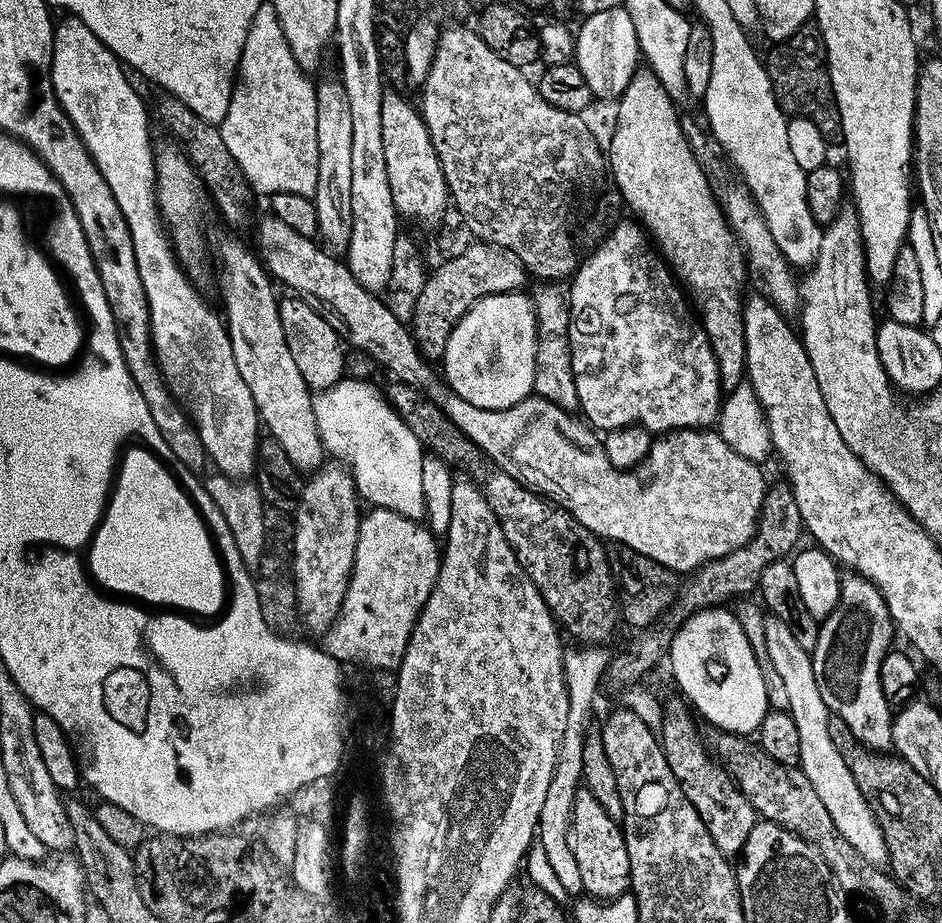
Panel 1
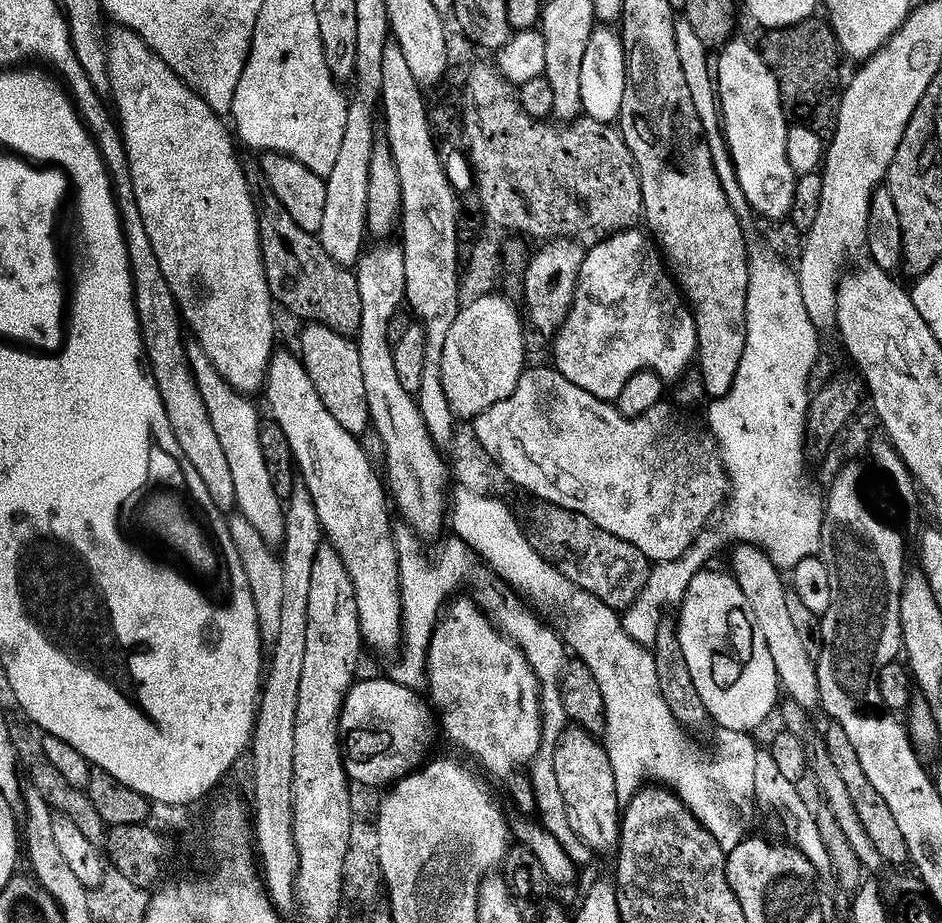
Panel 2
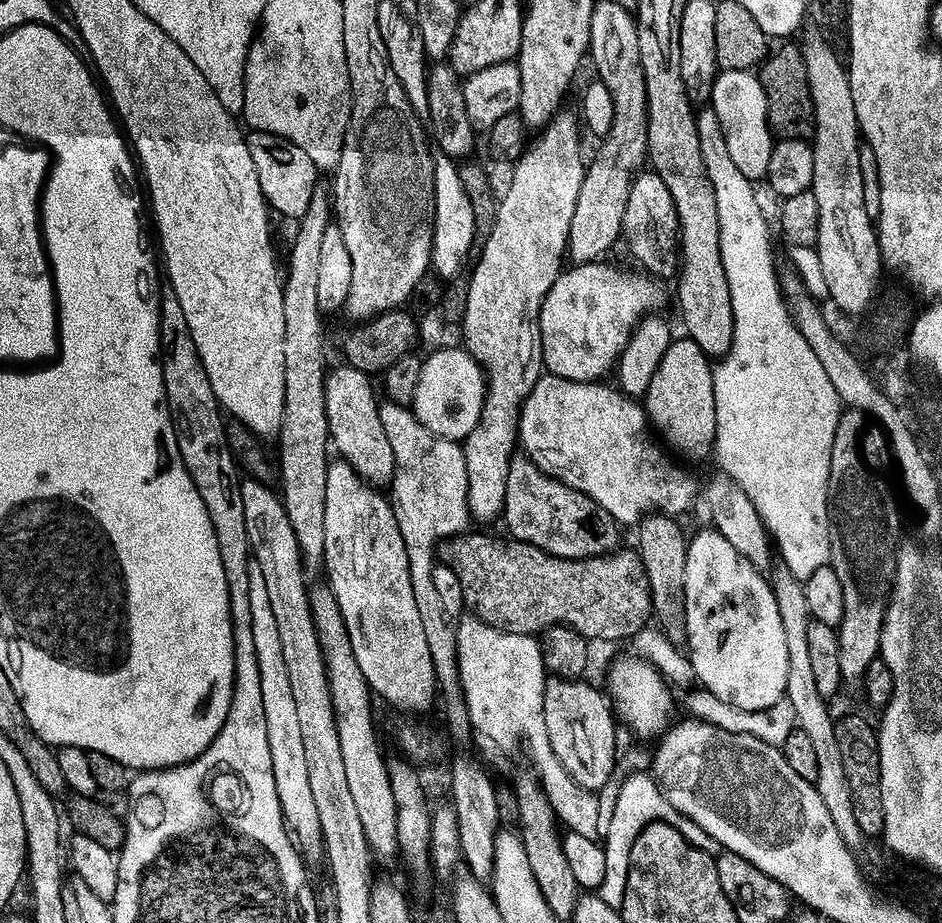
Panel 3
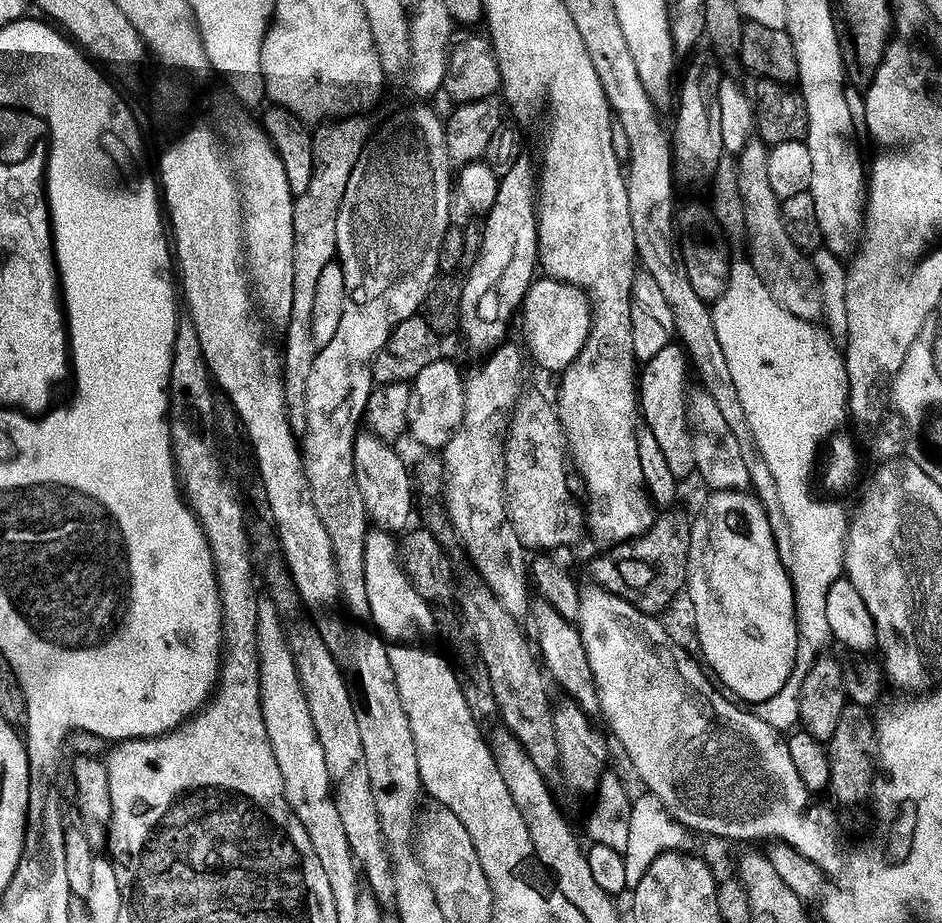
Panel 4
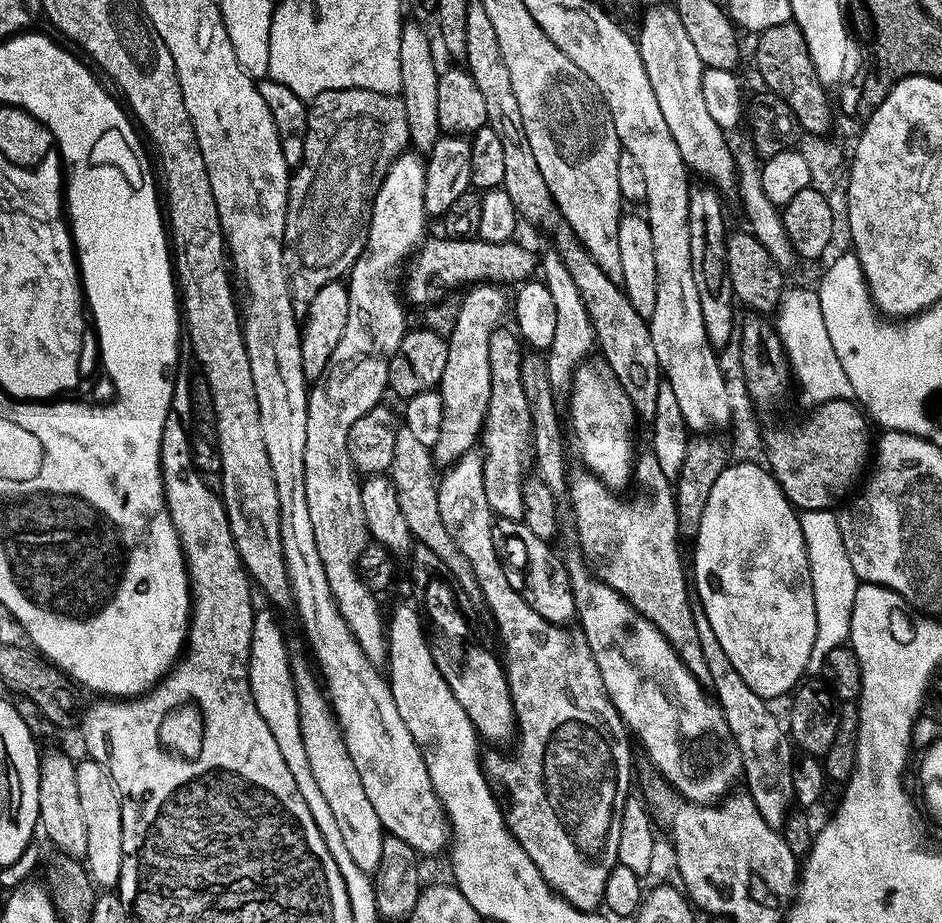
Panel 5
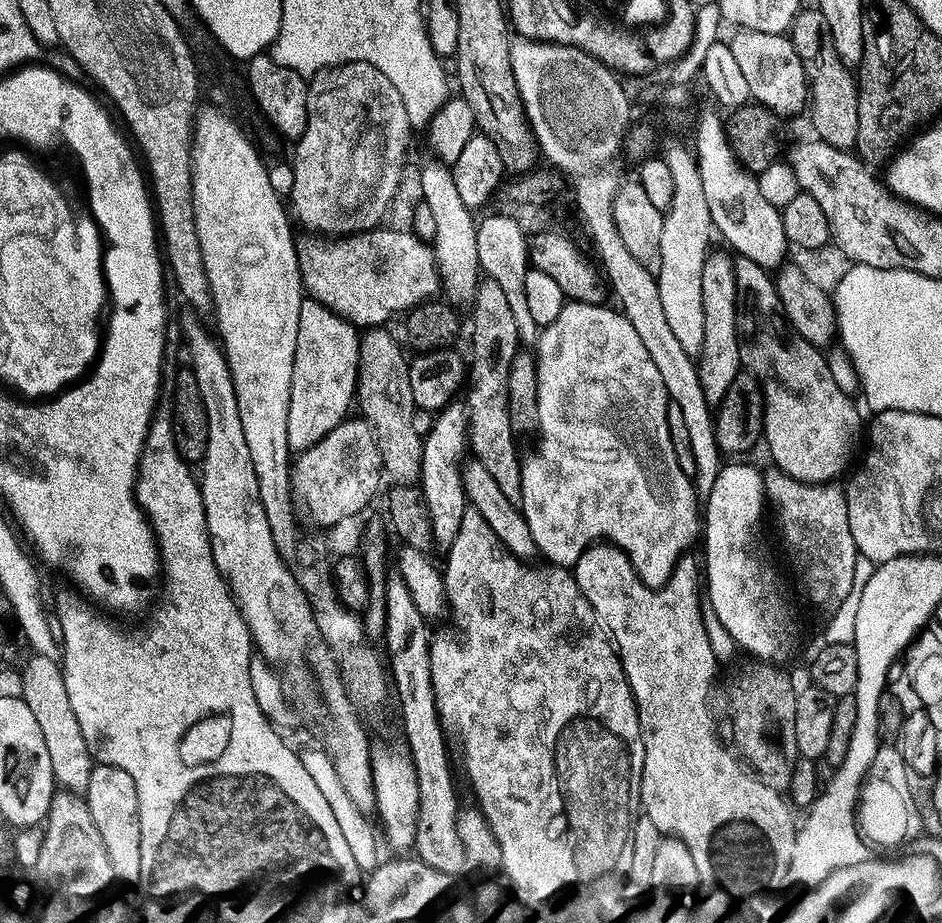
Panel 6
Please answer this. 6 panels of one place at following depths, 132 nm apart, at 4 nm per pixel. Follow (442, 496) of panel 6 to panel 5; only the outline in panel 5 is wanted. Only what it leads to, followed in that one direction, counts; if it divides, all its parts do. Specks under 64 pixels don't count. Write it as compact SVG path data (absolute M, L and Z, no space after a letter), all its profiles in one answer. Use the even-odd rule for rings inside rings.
M481 282L469 287L463 293L464 300L459 301L458 323L454 325L454 334L447 337L448 353L446 354L446 370L442 370L442 378L438 391L444 406L442 434L438 442L430 449L432 459L440 466L451 466L463 458L465 454L477 447L484 431L484 419L490 406L490 336L496 328L505 323L504 311L509 311L510 300L504 297L505 289L492 282Z

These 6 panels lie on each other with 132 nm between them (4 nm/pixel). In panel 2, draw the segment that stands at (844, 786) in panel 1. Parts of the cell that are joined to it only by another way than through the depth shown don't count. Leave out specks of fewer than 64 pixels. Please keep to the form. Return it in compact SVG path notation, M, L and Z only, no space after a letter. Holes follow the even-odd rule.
M741 543L732 552L732 568L730 574L738 582L742 594L746 594L746 602L750 602L750 610L754 614L754 622L758 630L762 630L762 638L766 638L766 647L770 649L770 658L774 662L776 679L779 687L784 688L786 696L794 699L805 710L815 709L820 703L818 694L818 674L816 661L809 645L798 638L798 633L790 623L790 614L786 610L789 589L784 589L784 580L781 569L773 564L761 549L747 543Z

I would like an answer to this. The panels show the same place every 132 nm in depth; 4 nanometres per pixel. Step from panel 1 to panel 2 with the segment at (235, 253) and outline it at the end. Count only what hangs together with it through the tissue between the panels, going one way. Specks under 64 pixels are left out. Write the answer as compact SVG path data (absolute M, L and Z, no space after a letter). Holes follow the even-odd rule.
M273 351L268 362L264 378L262 396L268 399L267 410L276 420L284 435L284 442L291 452L291 462L298 473L302 486L312 495L314 506L318 510L320 527L327 543L335 548L350 574L354 586L356 610L360 619L360 634L365 645L377 648L380 652L395 653L402 644L402 621L400 619L400 579L396 569L396 548L393 541L393 529L388 528L388 512L384 509L386 488L378 477L372 473L372 466L367 456L360 449L355 435L341 426L314 390L314 382L306 374L299 355L288 352Z

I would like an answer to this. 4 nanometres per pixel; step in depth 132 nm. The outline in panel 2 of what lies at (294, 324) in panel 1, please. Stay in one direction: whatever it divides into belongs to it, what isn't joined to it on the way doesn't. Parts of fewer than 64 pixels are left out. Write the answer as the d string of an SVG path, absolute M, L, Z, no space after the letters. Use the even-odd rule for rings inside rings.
M305 323L302 328L304 329L300 332L298 355L310 382L314 382L318 398L345 430L355 436L361 435L360 432L369 427L370 417L364 394L361 363L356 349L357 341L322 324Z

